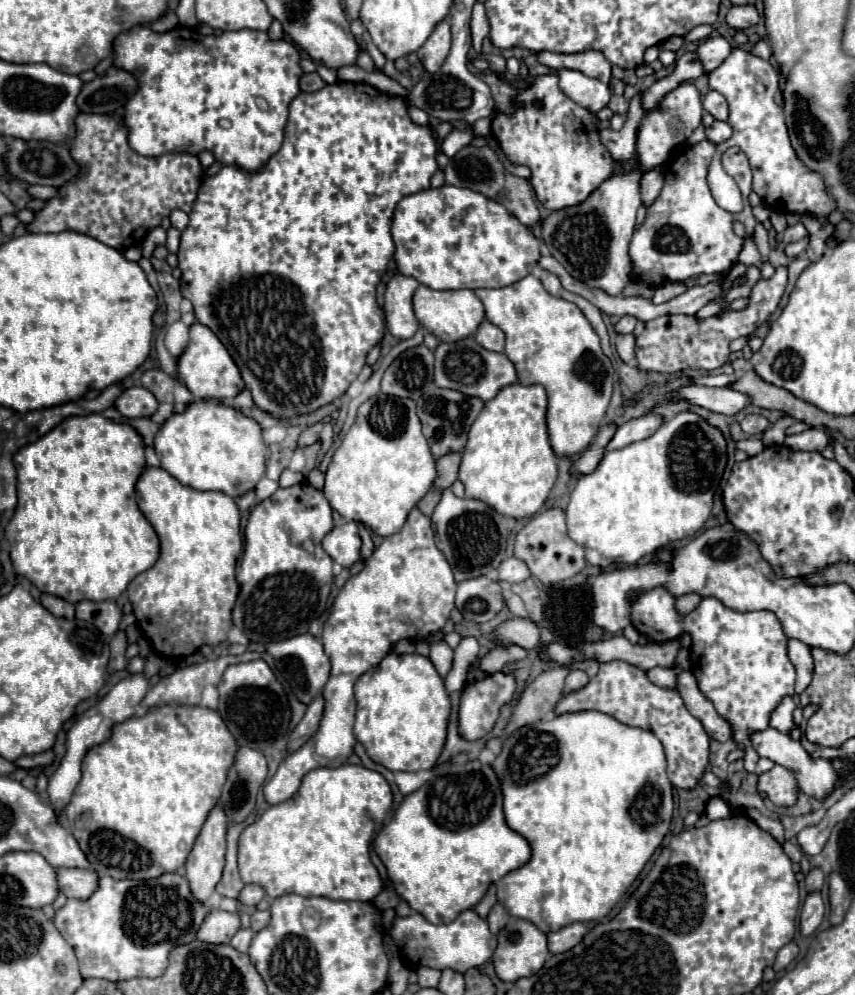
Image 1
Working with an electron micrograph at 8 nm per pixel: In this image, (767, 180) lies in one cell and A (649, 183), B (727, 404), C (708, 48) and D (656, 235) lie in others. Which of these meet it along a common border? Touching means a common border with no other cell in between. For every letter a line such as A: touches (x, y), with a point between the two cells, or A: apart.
A: apart
B: apart
C: touches (722, 61)
D: touches (746, 158)

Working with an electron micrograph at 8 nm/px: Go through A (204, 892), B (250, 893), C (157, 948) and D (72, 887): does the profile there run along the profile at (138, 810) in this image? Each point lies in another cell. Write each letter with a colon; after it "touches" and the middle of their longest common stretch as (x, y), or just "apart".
A: touches (197, 836)
B: apart
C: touches (139, 880)
D: touches (95, 871)

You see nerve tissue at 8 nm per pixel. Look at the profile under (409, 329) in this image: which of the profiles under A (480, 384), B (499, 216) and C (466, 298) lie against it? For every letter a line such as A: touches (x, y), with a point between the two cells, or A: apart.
A: apart
B: touches (409, 276)
C: touches (413, 306)

